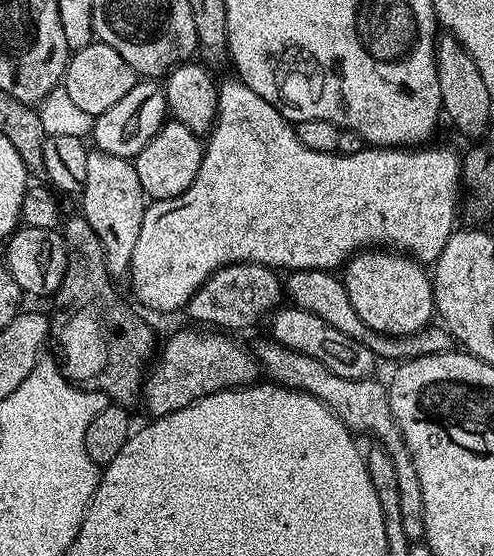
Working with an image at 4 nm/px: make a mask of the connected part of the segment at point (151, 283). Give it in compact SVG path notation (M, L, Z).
M231 79L218 85L218 114L214 120L214 127L210 130L204 141L202 166L188 191L176 195L172 199L163 201L150 201L144 211L144 223L140 223L140 239L136 239L136 247L132 251L128 282L134 288L133 300L155 309L158 313L170 313L173 309L181 310L190 297L200 286L210 278L223 265L234 265L238 261L251 261L257 265L266 265L275 271L293 271L295 269L324 269L338 271L355 253L367 247L389 247L402 255L409 255L415 261L433 263L444 251L444 243L454 233L458 217L458 185L462 178L462 162L459 154L445 149L442 145L431 144L429 147L365 147L355 154L342 154L340 152L325 153L312 151L312 147L304 147L300 143L297 128L287 121L268 99L260 99L252 87L244 82Z

